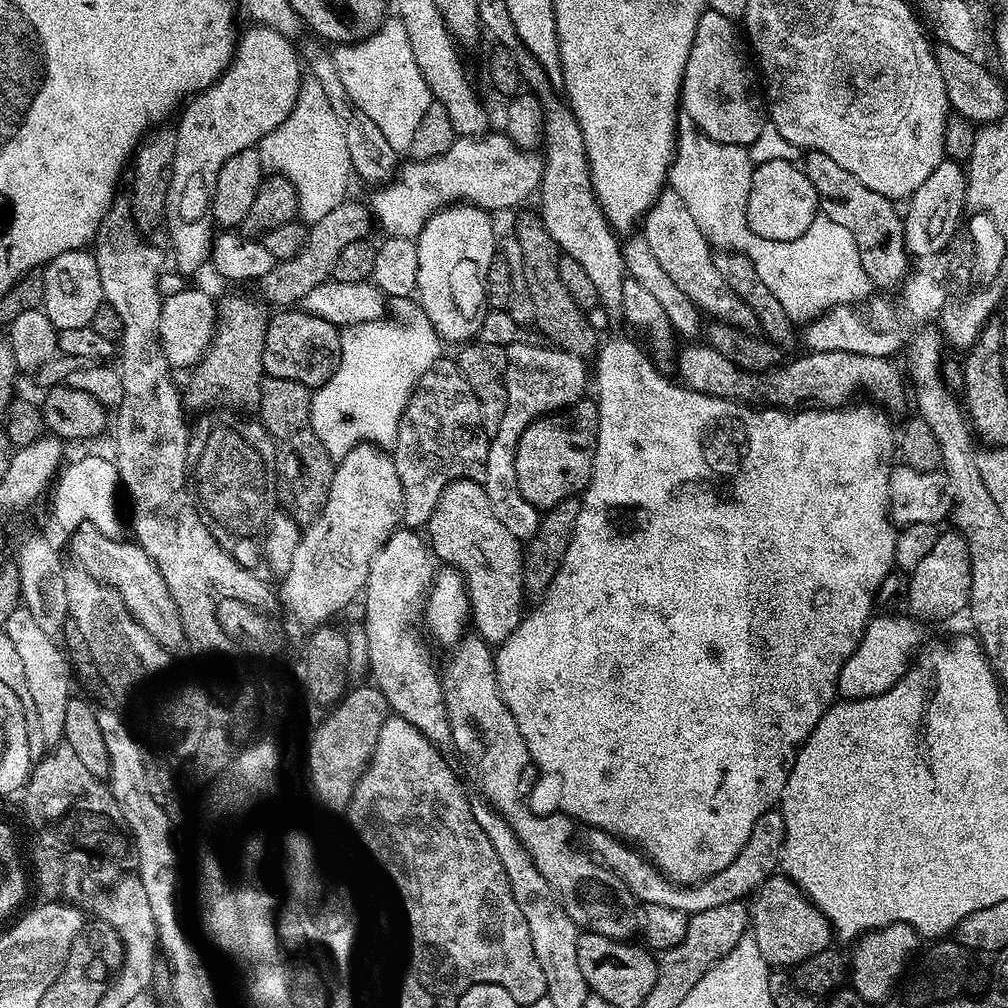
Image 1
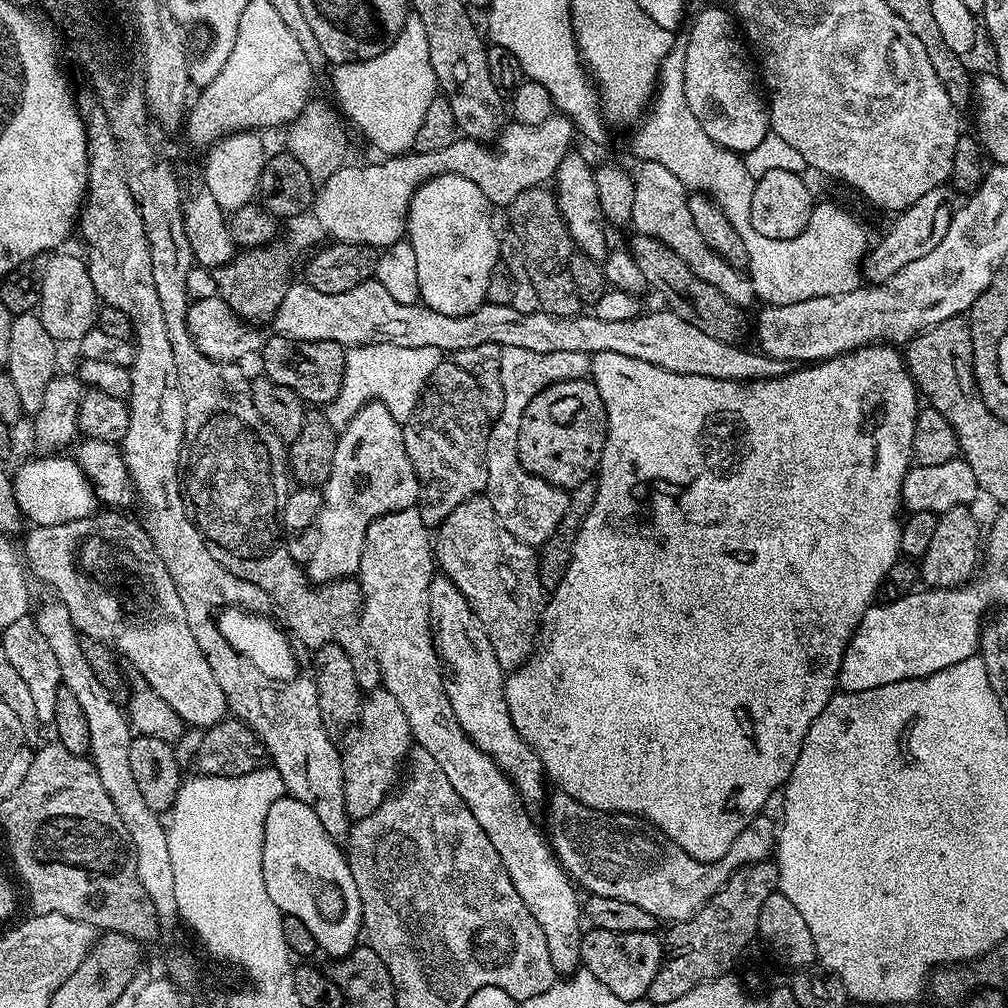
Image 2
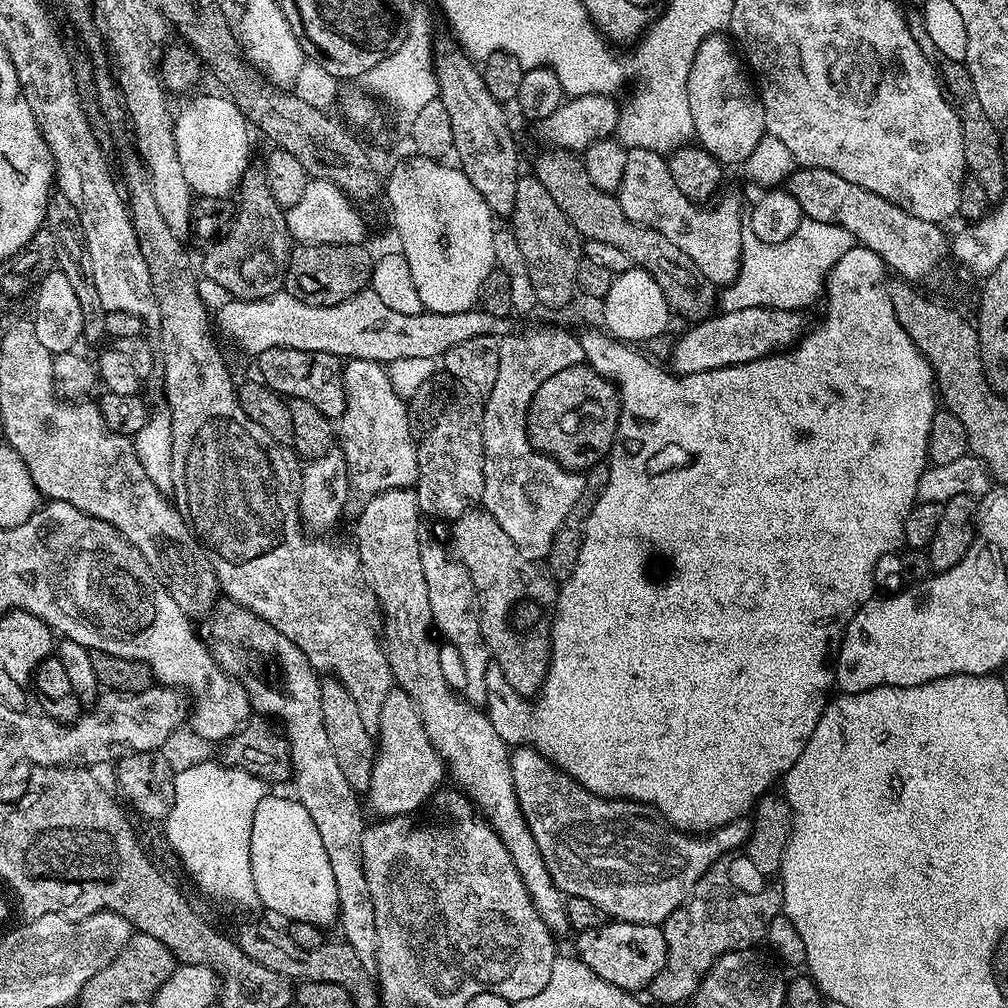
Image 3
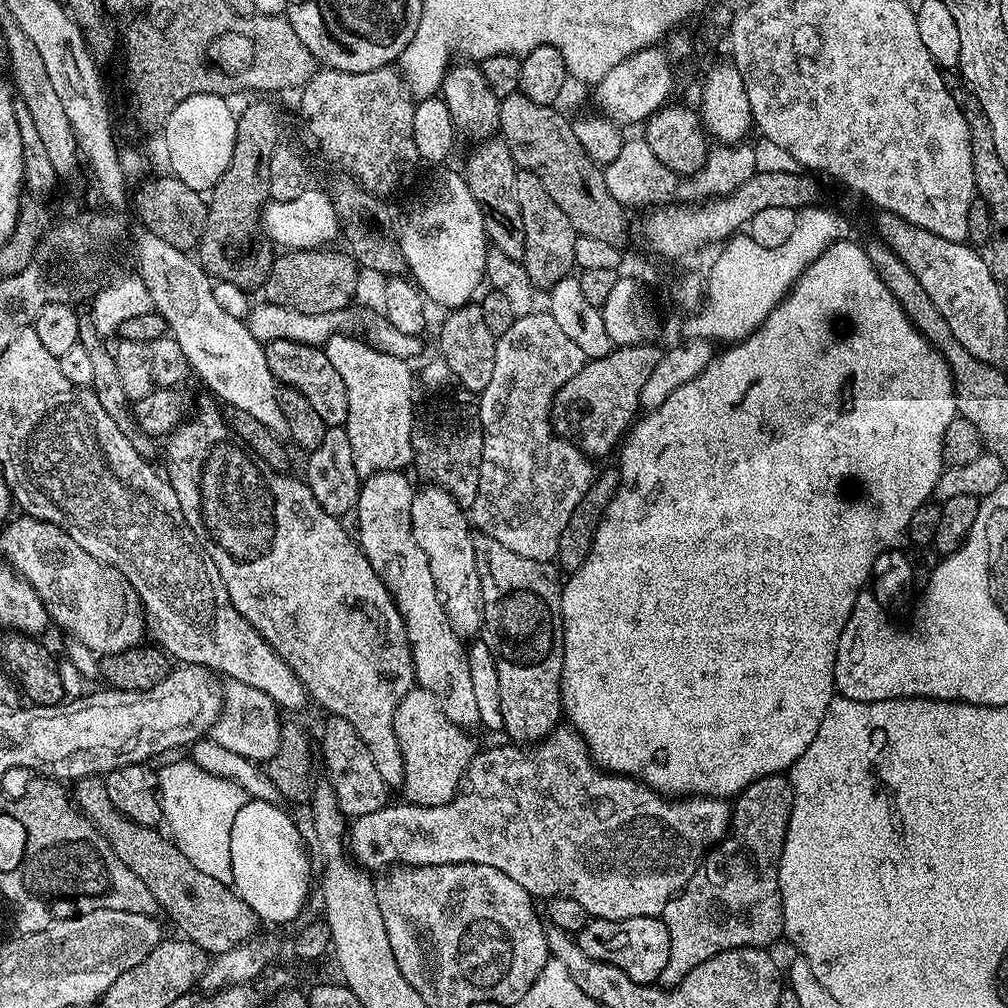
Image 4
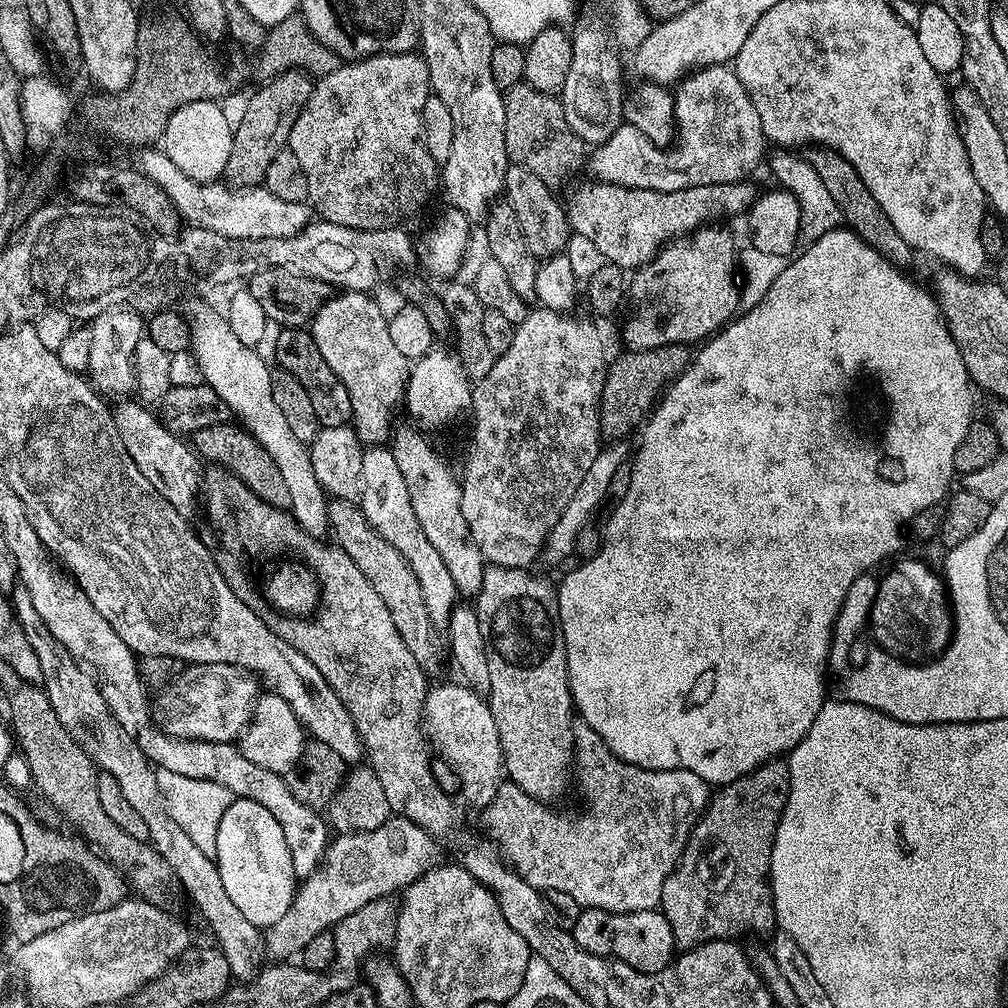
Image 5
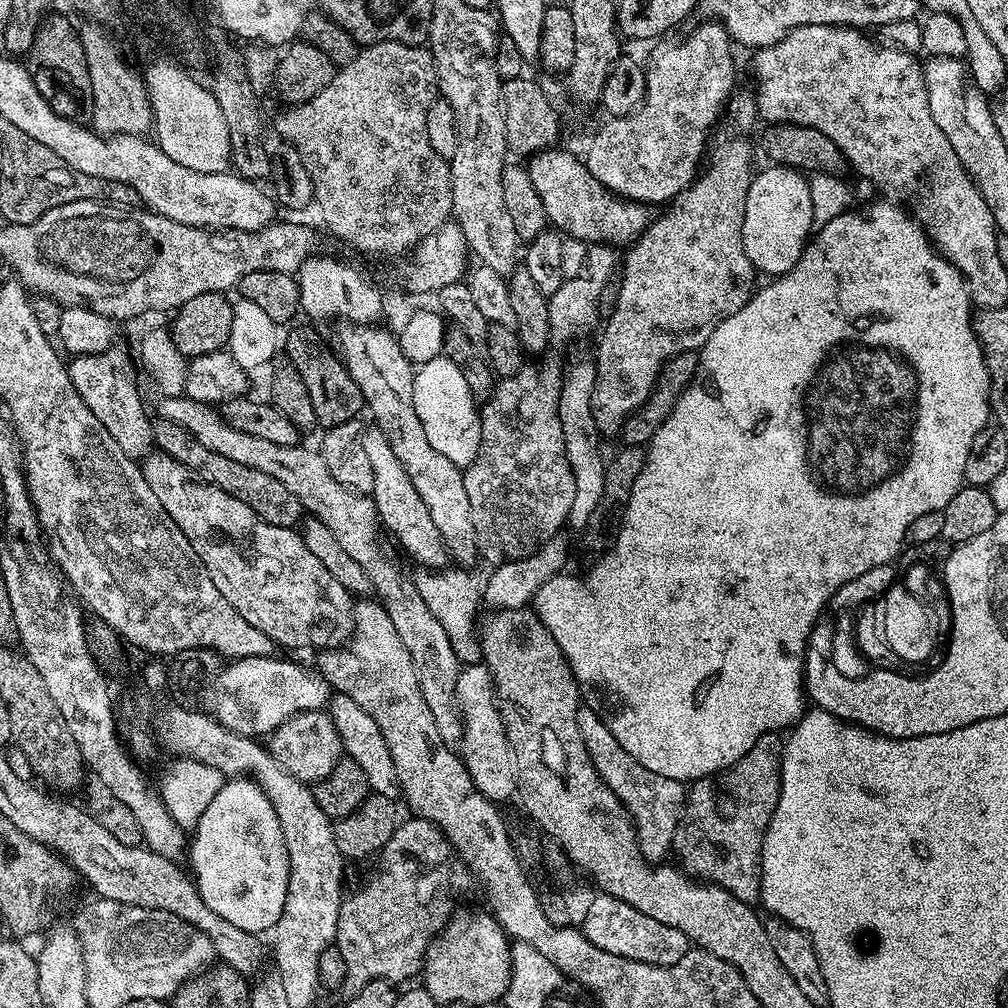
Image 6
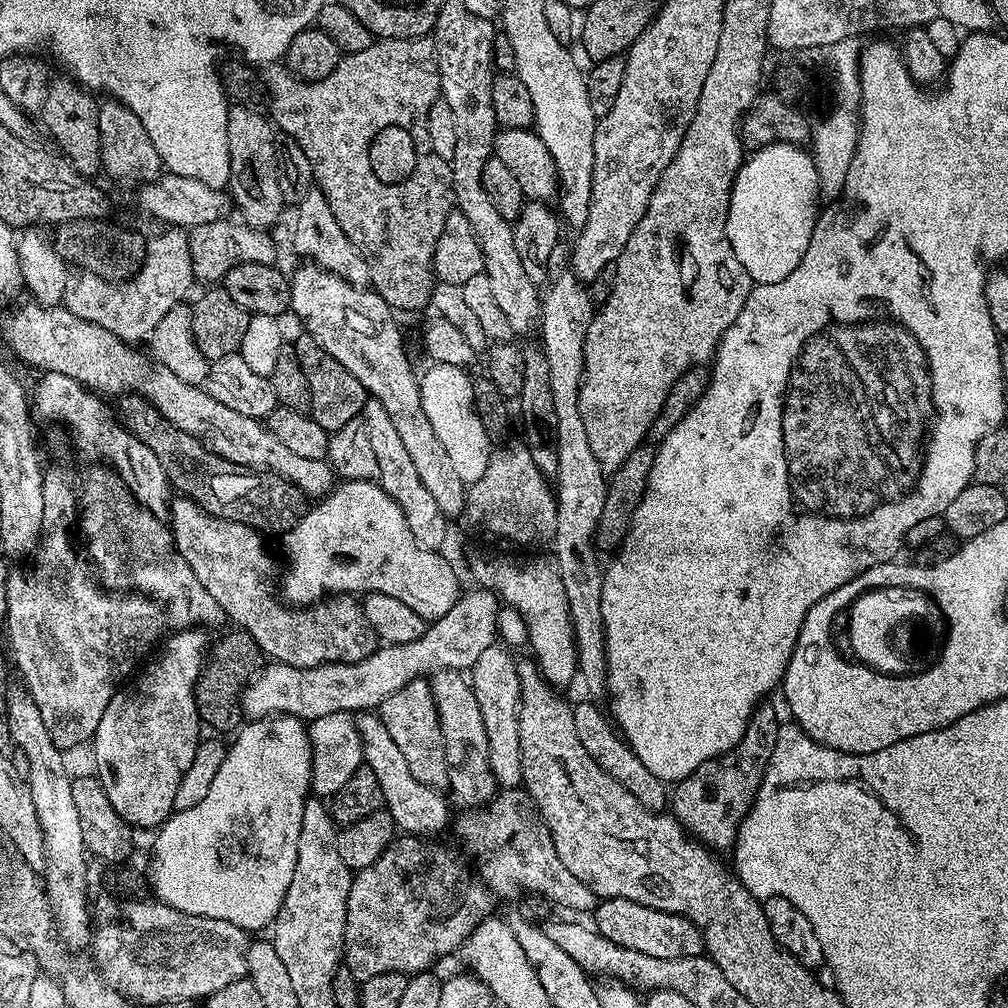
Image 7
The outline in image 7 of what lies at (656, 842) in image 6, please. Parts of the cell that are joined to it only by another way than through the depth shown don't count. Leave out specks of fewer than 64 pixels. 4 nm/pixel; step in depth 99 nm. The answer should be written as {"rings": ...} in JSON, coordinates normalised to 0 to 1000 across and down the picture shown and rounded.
{"rings":[[[571,698],[568,701],[569,720],[573,724],[573,732],[579,738],[585,740],[585,745],[589,756],[593,756],[597,760],[597,764],[601,764],[601,768],[605,768],[605,772],[612,774],[617,780],[621,780],[621,784],[625,784],[625,788],[629,788],[629,792],[633,792],[643,802],[655,804],[664,797],[665,786],[660,775],[655,774],[649,768],[645,768],[645,764],[641,764],[641,760],[627,747],[623,741],[622,735],[612,726],[608,715],[602,709],[599,710],[587,698]]]}

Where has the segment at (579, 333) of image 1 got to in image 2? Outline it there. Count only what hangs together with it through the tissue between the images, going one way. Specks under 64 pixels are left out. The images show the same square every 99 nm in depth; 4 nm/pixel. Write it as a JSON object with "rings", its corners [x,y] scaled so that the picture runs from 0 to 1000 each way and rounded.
{"rings":[[[540,185],[519,188],[503,204],[502,211],[508,221],[505,222],[506,229],[514,236],[518,253],[522,255],[522,272],[526,272],[526,280],[530,280],[536,309],[545,310],[548,313],[576,313],[577,303],[569,288],[563,263],[569,253],[569,239],[562,228],[562,220],[554,208],[551,193]]]}

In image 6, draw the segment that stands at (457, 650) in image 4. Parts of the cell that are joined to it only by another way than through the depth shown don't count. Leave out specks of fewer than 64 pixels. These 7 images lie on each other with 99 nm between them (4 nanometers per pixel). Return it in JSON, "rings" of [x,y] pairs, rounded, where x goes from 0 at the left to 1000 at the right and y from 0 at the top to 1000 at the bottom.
{"rings":[[[372,423],[362,424],[359,442],[371,465],[371,486],[368,494],[373,499],[373,510],[382,529],[385,528],[417,559],[421,565],[439,565],[445,563],[446,553],[438,538],[438,530],[435,530],[435,522],[431,522],[431,514],[427,514],[427,506],[423,506],[423,498],[411,486],[411,478],[407,478],[407,470],[399,462],[399,458],[387,446],[387,438],[383,438],[383,431]]]}

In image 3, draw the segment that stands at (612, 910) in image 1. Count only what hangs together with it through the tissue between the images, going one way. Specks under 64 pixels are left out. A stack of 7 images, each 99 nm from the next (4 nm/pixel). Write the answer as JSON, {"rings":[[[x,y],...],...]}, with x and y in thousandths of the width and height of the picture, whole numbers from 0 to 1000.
{"rings":[[[425,534],[417,537],[417,553],[419,554],[419,569],[423,572],[423,589],[427,593],[427,609],[432,626],[444,634],[446,642],[452,646],[456,654],[456,663],[460,666],[459,693],[473,700],[483,699],[482,667],[486,658],[486,648],[476,619],[468,608],[468,585],[470,577],[462,564],[450,555],[443,543],[440,544],[433,536]]]}

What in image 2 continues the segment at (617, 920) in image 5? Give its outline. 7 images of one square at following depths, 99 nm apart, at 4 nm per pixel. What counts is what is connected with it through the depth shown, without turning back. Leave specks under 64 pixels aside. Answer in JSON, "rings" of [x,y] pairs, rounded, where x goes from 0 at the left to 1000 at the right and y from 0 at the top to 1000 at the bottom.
{"rings":[[[584,920],[575,931],[575,955],[609,990],[618,992],[640,991],[657,955],[657,933],[650,924],[610,926],[608,923]]]}

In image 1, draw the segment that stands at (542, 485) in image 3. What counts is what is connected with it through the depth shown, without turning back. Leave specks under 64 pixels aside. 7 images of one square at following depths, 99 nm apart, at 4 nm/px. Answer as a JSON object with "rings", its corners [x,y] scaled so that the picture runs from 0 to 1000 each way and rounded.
{"rings":[[[504,409],[504,417],[498,417],[494,431],[490,431],[484,438],[484,453],[480,459],[478,479],[482,490],[486,494],[486,502],[490,502],[490,510],[506,530],[510,530],[517,538],[532,529],[536,521],[537,505],[531,504],[514,486],[514,478],[510,470],[510,454],[512,443],[516,438],[516,430],[528,420],[528,409]]]}

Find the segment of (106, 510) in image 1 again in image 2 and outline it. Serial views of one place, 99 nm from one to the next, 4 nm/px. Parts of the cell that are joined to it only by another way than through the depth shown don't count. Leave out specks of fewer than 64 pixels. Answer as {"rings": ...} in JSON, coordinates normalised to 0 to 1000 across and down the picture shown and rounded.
{"rings":[[[40,452],[14,468],[12,488],[21,509],[36,522],[54,522],[66,516],[76,516],[92,511],[97,504],[94,484],[74,455]]]}

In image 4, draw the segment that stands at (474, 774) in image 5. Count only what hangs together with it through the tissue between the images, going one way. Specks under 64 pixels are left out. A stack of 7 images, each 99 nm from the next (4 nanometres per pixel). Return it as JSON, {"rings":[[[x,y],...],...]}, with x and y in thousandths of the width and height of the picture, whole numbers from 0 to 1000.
{"rings":[[[416,681],[405,686],[391,704],[391,728],[401,757],[400,793],[419,800],[438,800],[450,793],[457,785],[470,741],[465,727],[442,712],[431,688]]]}

